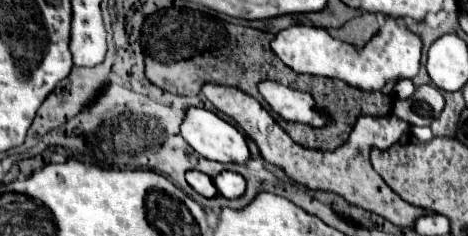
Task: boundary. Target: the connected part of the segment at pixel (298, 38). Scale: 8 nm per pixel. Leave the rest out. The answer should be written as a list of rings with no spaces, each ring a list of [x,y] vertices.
[[[385,17],[379,33],[375,33],[373,39],[363,47],[355,47],[347,41],[337,41],[323,27],[291,25],[275,35],[271,49],[287,67],[297,73],[339,79],[361,91],[381,91],[381,87],[391,79],[413,79],[419,73],[423,41],[417,33],[407,29],[401,17]]]

